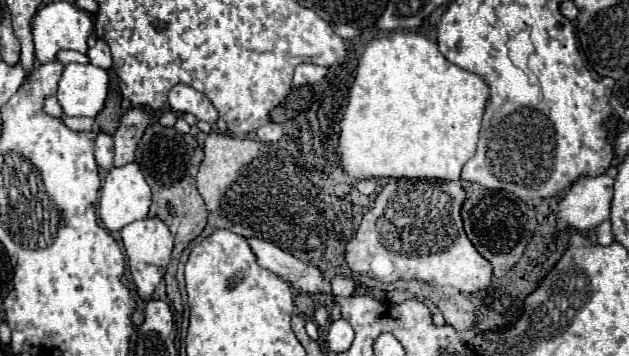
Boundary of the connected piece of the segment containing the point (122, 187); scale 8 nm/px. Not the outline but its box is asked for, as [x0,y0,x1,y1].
[98,161,150,233]

